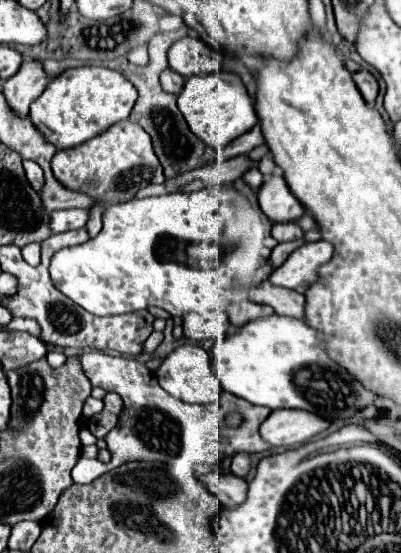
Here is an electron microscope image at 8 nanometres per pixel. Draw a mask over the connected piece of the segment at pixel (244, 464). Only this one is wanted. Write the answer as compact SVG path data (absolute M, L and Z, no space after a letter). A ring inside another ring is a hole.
M237 454L233 456L233 462L231 462L231 472L245 478L247 472L249 472L249 454Z

